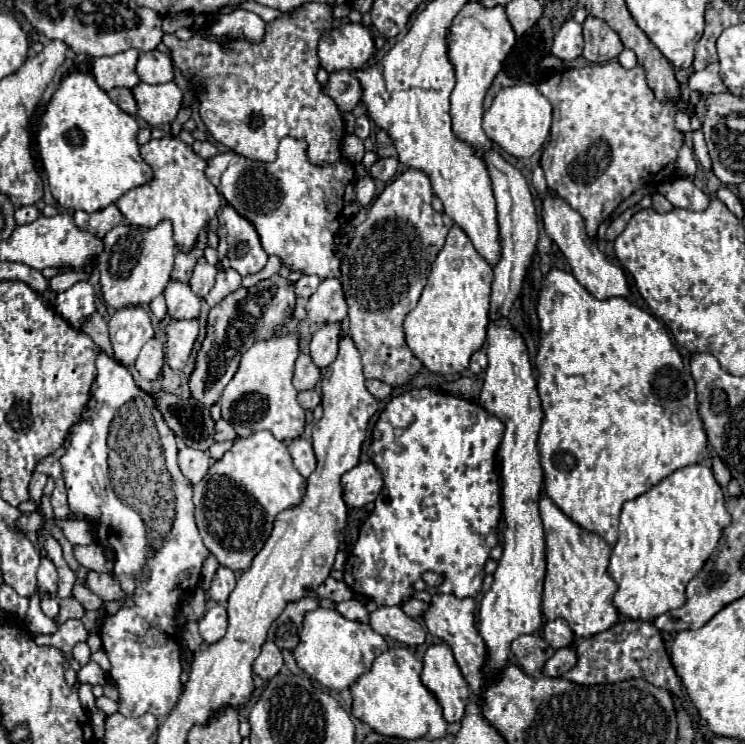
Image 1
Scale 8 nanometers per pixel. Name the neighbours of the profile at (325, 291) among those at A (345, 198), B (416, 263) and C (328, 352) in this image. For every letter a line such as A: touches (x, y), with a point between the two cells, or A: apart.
A: touches (331, 277)
B: touches (344, 298)
C: touches (330, 323)

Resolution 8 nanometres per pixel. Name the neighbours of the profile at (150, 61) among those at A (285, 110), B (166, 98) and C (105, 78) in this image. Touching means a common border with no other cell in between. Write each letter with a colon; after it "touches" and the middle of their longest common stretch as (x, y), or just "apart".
A: touches (171, 59)
B: touches (155, 83)
C: touches (136, 65)

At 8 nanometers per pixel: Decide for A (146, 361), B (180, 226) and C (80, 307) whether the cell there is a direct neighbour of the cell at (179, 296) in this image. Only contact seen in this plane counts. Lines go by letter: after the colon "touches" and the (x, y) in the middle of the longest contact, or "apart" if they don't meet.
A: apart
B: apart
C: apart

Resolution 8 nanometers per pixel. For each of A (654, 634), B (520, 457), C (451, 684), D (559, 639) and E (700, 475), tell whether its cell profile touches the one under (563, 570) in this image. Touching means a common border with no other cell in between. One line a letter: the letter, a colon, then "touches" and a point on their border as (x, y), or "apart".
A: touches (600, 631)
B: touches (544, 553)
C: apart
D: touches (567, 625)
E: touches (615, 583)

